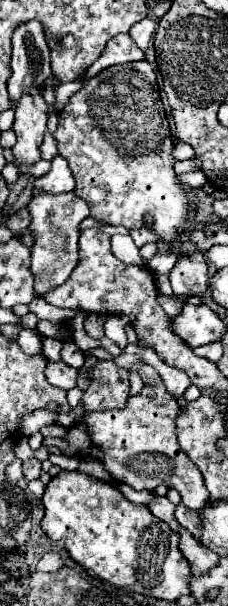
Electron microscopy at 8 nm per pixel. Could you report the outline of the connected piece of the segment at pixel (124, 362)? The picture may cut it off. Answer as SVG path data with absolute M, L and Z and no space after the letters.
M121 352L121 354L113 356L113 360L115 360L119 366L123 366L123 368L131 368L133 364L141 364L141 358L139 358L139 356L127 354L127 352Z

